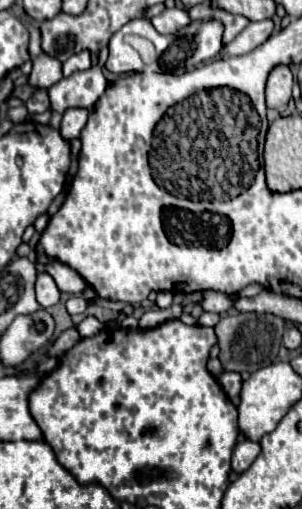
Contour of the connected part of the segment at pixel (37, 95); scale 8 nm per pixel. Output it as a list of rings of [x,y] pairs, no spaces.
[[[39,89],[31,95],[31,99],[25,103],[27,111],[33,115],[33,113],[43,113],[49,109],[49,97],[47,97],[47,91],[45,89]]]

